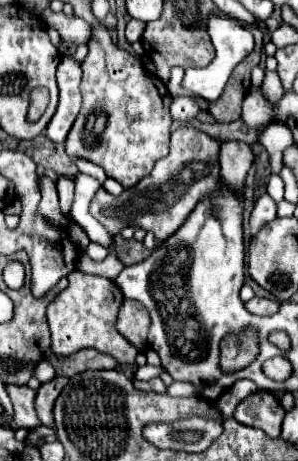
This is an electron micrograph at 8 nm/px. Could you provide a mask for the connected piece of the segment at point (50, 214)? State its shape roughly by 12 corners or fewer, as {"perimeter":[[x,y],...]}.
{"perimeter":[[41,177],[39,213],[67,227],[67,219],[59,211],[55,183]]}

